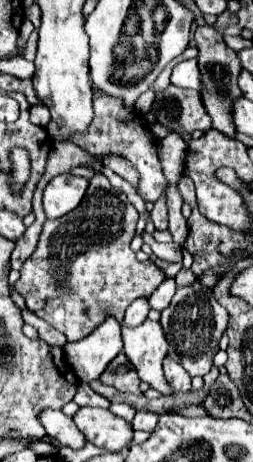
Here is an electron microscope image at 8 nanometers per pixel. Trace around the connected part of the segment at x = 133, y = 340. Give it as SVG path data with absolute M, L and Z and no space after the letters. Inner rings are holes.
M146 319L136 329L126 329L126 325L122 325L122 339L124 353L136 367L138 377L150 383L150 387L160 391L162 395L172 395L162 373L162 361L168 353L168 341L162 333L160 323Z

